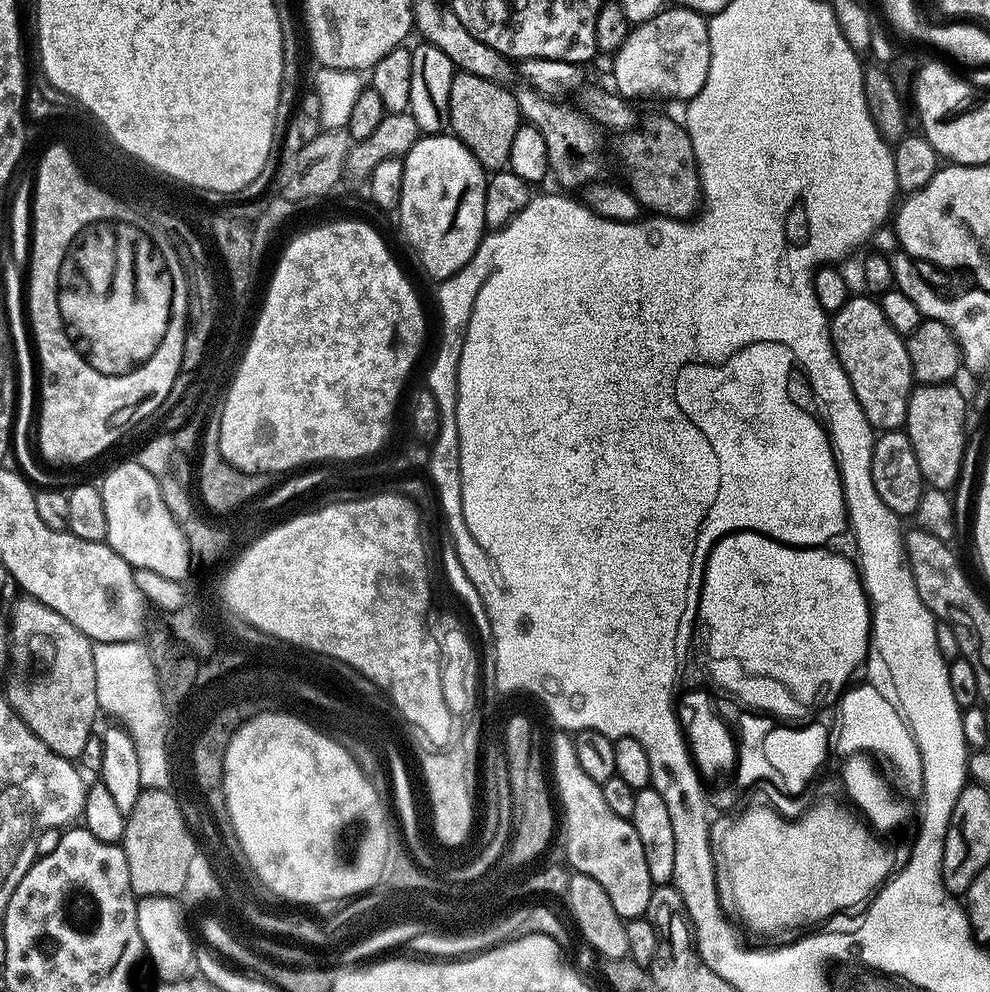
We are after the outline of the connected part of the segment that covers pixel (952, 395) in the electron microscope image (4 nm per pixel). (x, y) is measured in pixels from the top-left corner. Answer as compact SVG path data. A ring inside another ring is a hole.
M952 382L946 384L921 384L913 387L912 396L908 399L908 422L906 431L910 442L914 446L914 458L918 458L918 470L922 470L922 478L925 485L930 488L937 488L943 492L955 489L962 462L964 461L964 450L966 447L966 412L970 409L970 404L963 400L962 395Z

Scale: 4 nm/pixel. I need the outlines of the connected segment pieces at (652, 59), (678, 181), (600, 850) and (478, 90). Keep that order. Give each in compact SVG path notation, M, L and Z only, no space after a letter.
M668 6L659 14L657 14L654 18L648 19L645 23L635 25L630 31L629 34L619 48L619 50L613 55L613 70L611 72L611 79L614 80L613 87L615 91L625 97L632 100L638 96L677 96L681 102L687 102L691 100L693 97L698 95L702 86L705 85L706 77L709 74L709 66L710 66L710 44L709 44L709 30L707 25L707 19L699 12L692 11L689 8L682 8L679 6Z
M648 116L638 126L625 131L616 144L616 156L624 167L626 187L641 209L657 216L688 218L701 203L700 175L696 169L694 146L687 127L679 119Z
M557 731L551 737L550 746L551 742L550 776L554 781L559 807L560 804L564 807L562 818L569 829L566 849L573 869L594 878L594 882L598 882L598 886L606 890L610 903L623 920L627 922L643 917L648 912L654 885L650 878L650 866L646 866L642 841L638 839L638 830L634 830L631 820L618 818L618 814L614 814L610 806L606 806L606 798L602 798L600 785L594 782L594 778L588 777L586 770L582 770L578 763L573 737L565 731Z
M457 71L450 82L450 106L448 107L448 124L451 135L460 139L472 151L474 158L489 173L495 173L508 168L510 146L514 142L514 134L518 134L522 123L520 107L516 101L516 92L507 92L503 83L478 78L478 74Z

